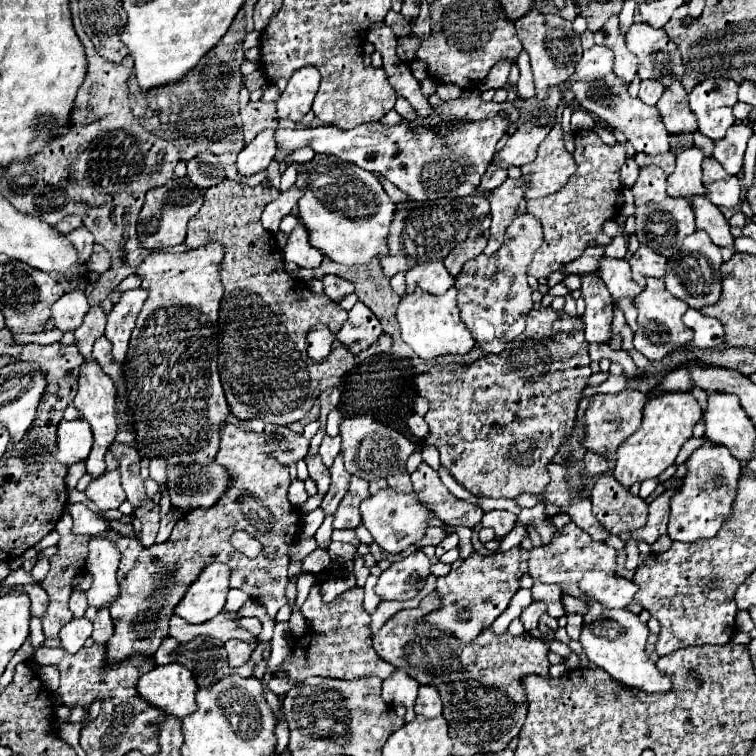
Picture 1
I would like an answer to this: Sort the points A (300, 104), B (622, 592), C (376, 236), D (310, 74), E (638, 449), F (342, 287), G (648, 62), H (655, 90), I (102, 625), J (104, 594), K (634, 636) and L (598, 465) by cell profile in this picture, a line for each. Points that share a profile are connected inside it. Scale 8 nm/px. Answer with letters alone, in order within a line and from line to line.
A D
B
C
E
F
G
H
I
J
K
L

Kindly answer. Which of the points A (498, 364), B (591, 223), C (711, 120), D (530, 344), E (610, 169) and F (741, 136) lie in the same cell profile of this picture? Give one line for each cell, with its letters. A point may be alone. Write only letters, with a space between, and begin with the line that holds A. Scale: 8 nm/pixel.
A D
B E
C
F

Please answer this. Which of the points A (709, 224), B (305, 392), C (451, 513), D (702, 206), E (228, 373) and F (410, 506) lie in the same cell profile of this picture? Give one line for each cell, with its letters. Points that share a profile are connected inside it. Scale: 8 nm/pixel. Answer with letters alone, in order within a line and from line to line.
A D
B E
C
F

